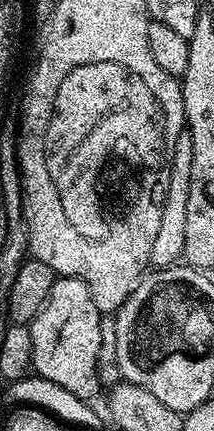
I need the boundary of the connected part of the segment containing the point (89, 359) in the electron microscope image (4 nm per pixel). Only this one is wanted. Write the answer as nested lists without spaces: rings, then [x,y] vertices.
[[[57,277],[53,280],[53,288],[39,313],[28,324],[31,333],[31,345],[33,346],[33,365],[32,370],[38,376],[53,381],[56,385],[61,385],[63,389],[73,393],[86,401],[93,401],[97,395],[97,390],[101,387],[101,375],[97,365],[99,349],[101,348],[101,321],[103,312],[95,309],[95,301],[91,301],[91,289],[78,279],[67,279]]]

